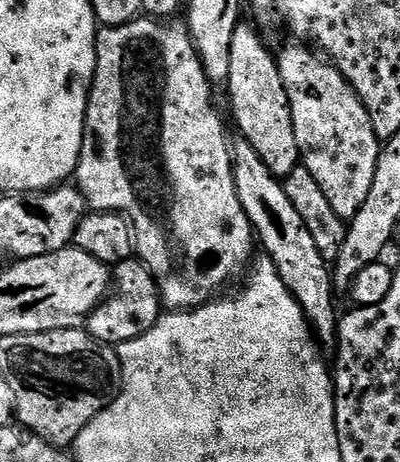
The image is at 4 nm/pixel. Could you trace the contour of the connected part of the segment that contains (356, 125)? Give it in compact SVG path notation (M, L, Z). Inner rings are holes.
M294 44L277 51L280 80L284 80L284 92L288 92L288 104L292 108L292 128L296 132L296 144L301 165L308 168L312 180L320 184L328 204L332 204L336 216L349 220L364 208L368 192L372 192L372 180L376 180L376 164L380 153L380 139L376 136L368 110L356 96L352 84L340 73L334 63L309 45Z

